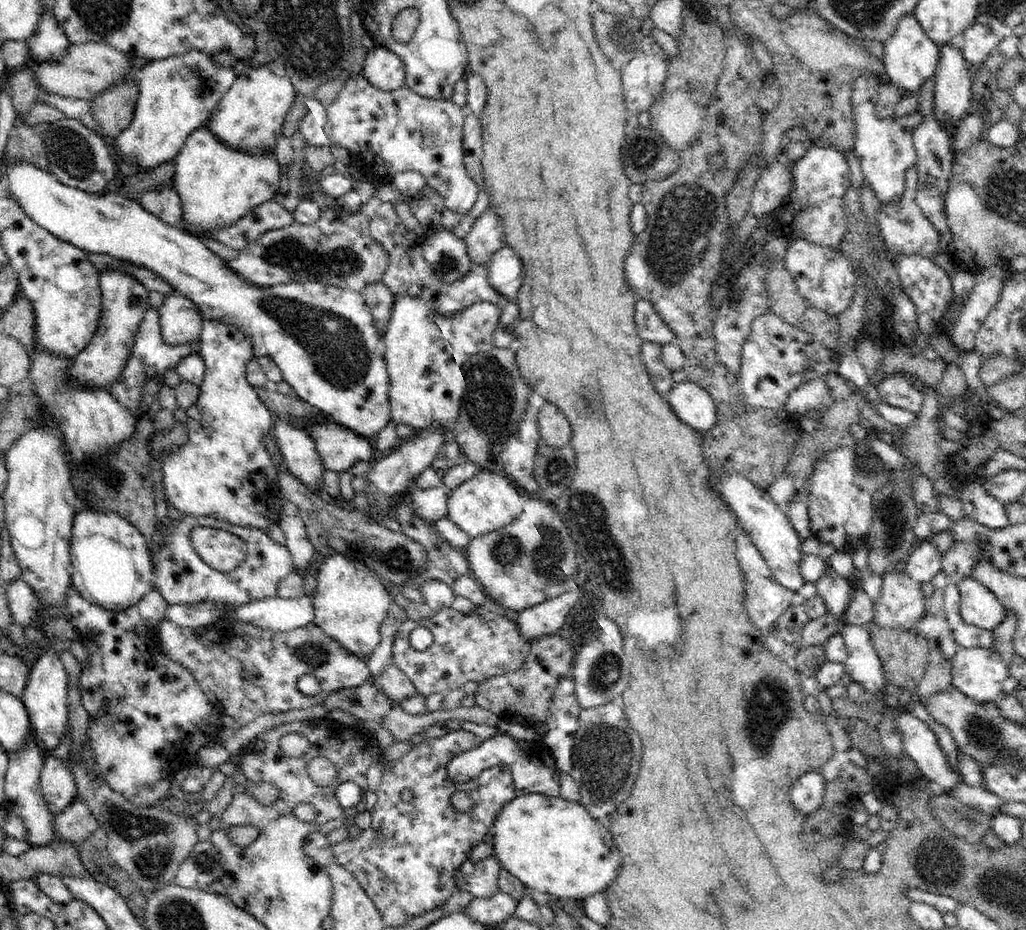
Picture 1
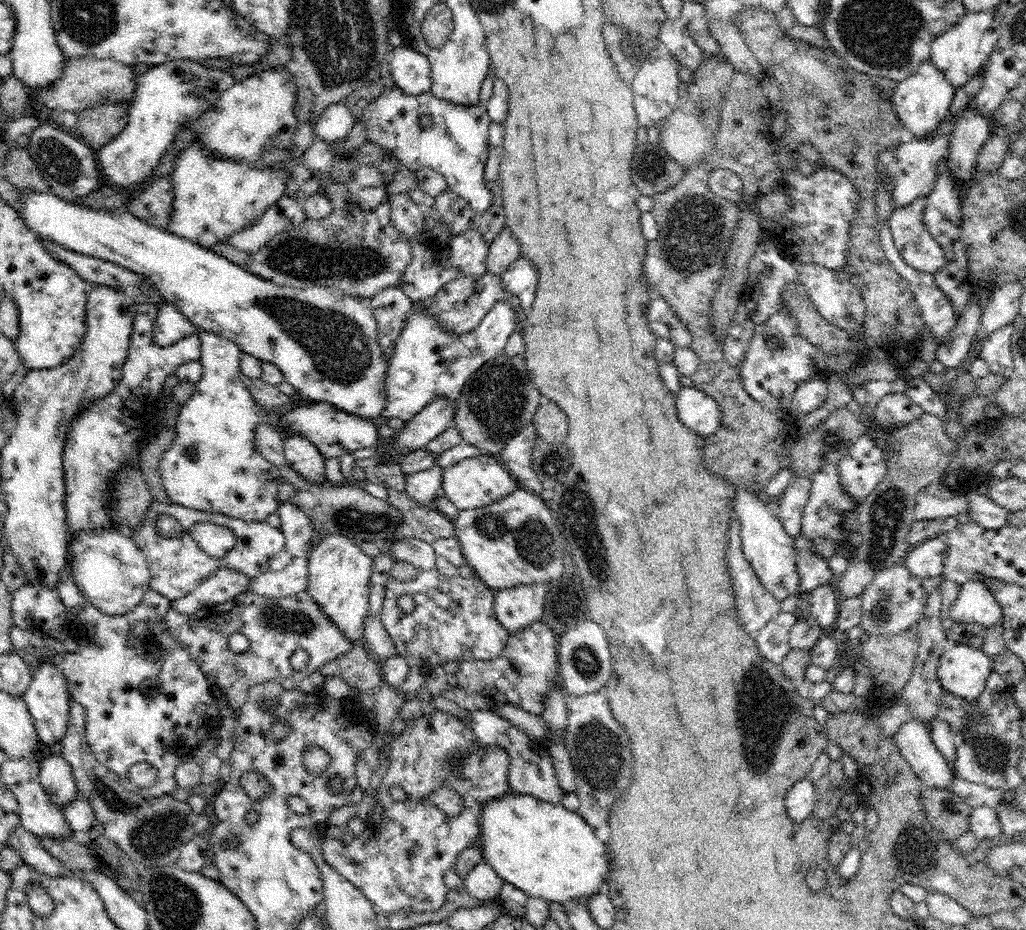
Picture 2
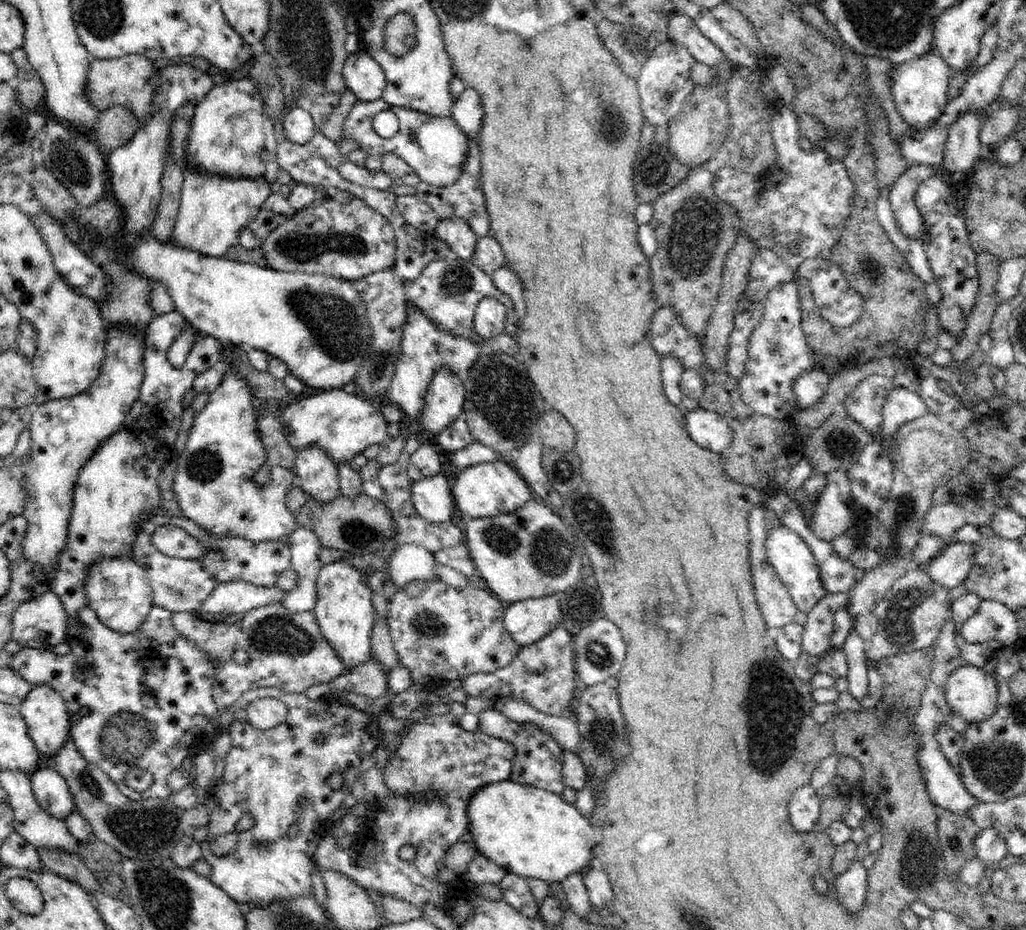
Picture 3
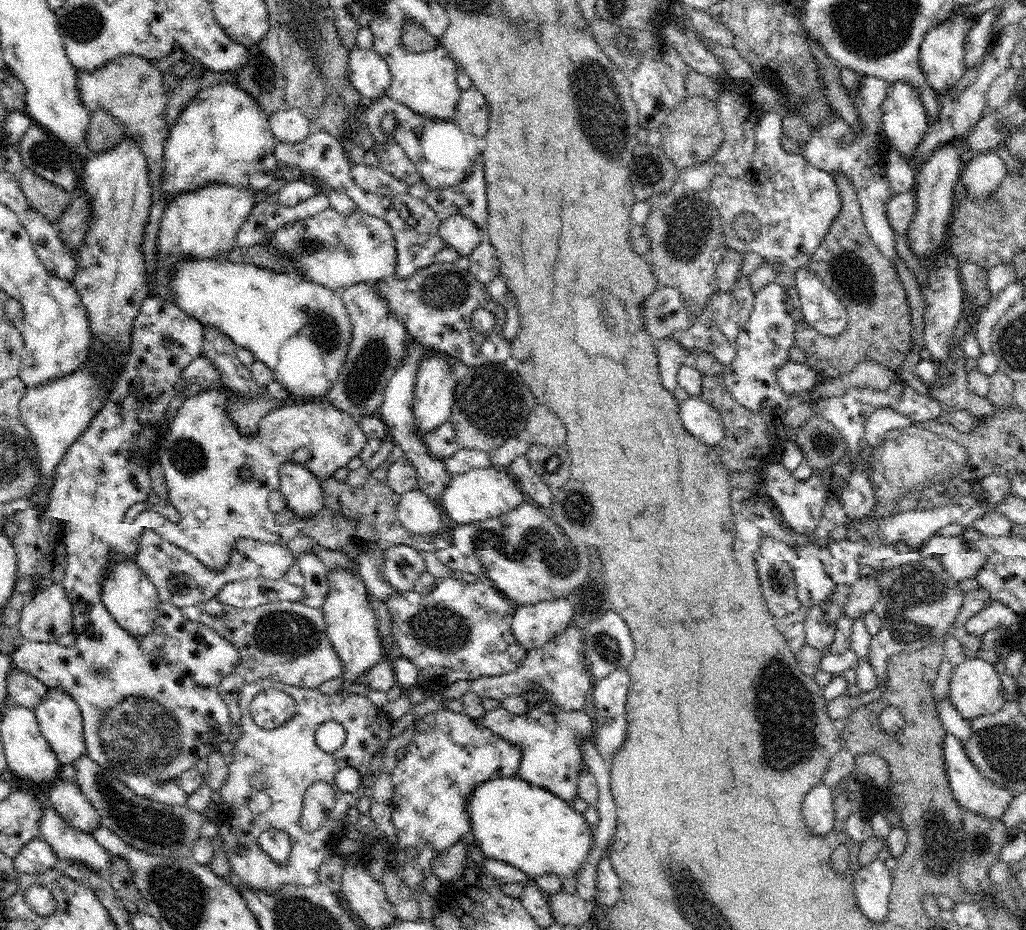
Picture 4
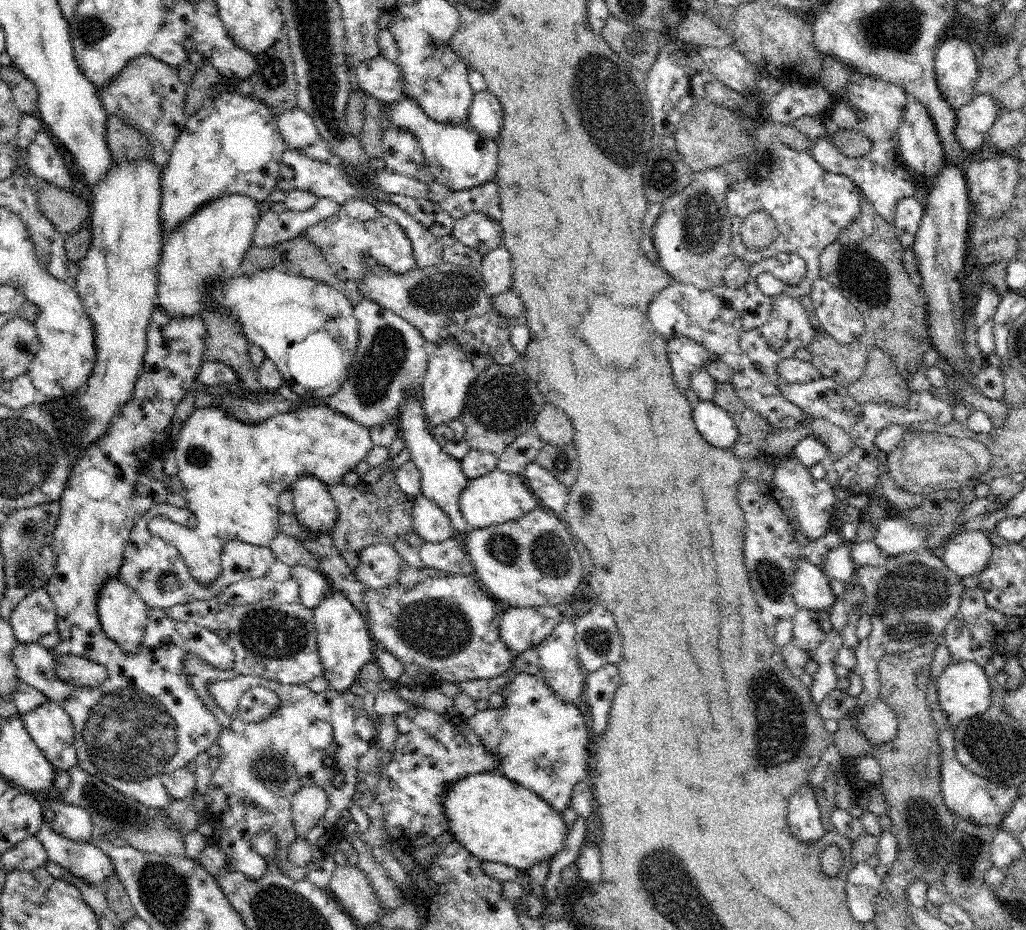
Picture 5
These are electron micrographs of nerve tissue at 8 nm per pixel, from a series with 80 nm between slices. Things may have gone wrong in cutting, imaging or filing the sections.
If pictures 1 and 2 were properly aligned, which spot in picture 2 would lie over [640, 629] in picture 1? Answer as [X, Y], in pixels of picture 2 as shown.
[626, 639]

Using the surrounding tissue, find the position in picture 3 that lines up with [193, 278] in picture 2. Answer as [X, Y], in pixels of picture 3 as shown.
[202, 282]

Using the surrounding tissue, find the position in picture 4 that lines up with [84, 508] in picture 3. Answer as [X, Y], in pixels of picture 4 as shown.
[69, 488]

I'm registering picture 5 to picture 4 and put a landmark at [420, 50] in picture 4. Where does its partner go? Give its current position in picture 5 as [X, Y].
[431, 51]

